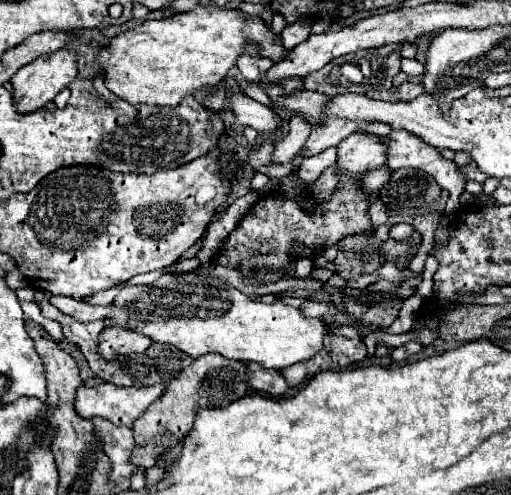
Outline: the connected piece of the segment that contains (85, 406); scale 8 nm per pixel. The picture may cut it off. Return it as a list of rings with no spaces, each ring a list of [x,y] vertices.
[[[98,384],[94,388],[88,386],[80,386],[76,390],[76,400],[74,400],[74,410],[80,418],[92,420],[94,416],[110,420],[116,426],[132,426],[134,420],[144,414],[144,410],[162,396],[162,390],[166,386],[164,384],[156,384],[156,386],[144,386],[144,388],[136,388],[136,386],[116,386],[116,384]]]

